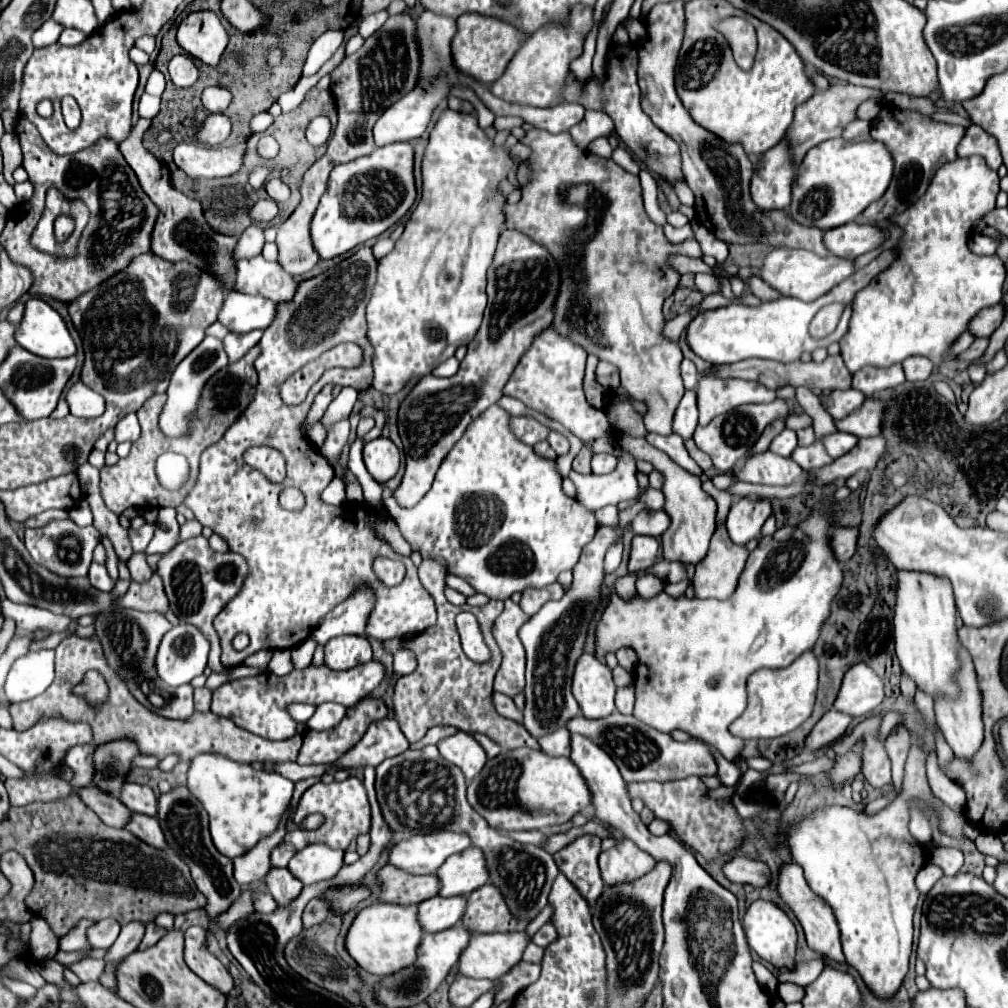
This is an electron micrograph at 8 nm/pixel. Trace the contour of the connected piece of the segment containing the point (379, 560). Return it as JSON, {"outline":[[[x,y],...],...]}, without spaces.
{"outline":[[[376,555],[372,567],[374,567],[376,577],[378,577],[386,587],[394,587],[394,585],[402,583],[402,579],[406,577],[406,567],[404,567],[404,563],[394,561],[394,559],[388,559],[388,557],[384,557],[384,555]]]}

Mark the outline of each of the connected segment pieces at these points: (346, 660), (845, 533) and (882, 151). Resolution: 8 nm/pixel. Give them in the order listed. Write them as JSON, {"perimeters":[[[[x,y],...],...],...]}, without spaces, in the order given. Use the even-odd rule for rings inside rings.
{"perimeters":[[[[342,635],[336,639],[330,639],[324,647],[326,653],[326,665],[334,671],[346,671],[356,665],[372,661],[372,649],[366,637],[358,635]]],[[[835,527],[830,534],[830,545],[838,557],[838,561],[846,563],[856,553],[858,528]]],[[[828,139],[826,143],[812,147],[796,169],[788,213],[800,225],[818,227],[824,231],[840,227],[856,221],[870,203],[880,199],[886,193],[892,175],[894,159],[884,143],[874,139]]]]}

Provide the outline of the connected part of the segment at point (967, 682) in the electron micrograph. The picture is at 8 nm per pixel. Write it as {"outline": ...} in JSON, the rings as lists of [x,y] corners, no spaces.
{"outline":[[[964,649],[960,653],[962,659],[962,669],[958,675],[958,683],[962,687],[962,695],[958,701],[950,703],[950,701],[940,701],[934,705],[936,709],[936,719],[938,719],[938,727],[946,739],[946,743],[952,747],[954,755],[960,757],[964,763],[968,763],[972,767],[974,763],[974,755],[978,753],[978,749],[982,747],[982,739],[984,739],[984,723],[982,723],[982,691],[978,687],[978,679],[976,679],[976,671],[972,665],[972,659],[968,655],[968,651]]]}

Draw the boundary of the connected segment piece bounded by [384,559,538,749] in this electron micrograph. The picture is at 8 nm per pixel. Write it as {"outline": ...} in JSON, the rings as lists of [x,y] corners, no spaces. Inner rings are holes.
{"outline":[[[422,559],[420,567],[418,567],[418,575],[422,585],[432,593],[436,607],[440,611],[438,623],[418,635],[414,635],[414,639],[390,639],[384,641],[384,649],[388,653],[396,653],[400,649],[408,649],[416,655],[418,667],[410,673],[398,679],[396,687],[394,687],[394,695],[392,695],[392,703],[394,703],[394,717],[398,719],[398,725],[402,729],[402,733],[406,735],[406,739],[410,743],[416,743],[424,737],[424,733],[430,727],[436,725],[452,725],[458,727],[466,733],[484,733],[490,739],[494,739],[502,749],[518,749],[518,747],[532,747],[538,749],[536,739],[516,721],[504,719],[502,715],[498,715],[498,711],[494,711],[494,701],[492,701],[492,681],[494,675],[500,667],[502,661],[502,651],[498,647],[498,643],[492,639],[492,625],[498,619],[498,615],[504,609],[502,601],[496,603],[488,603],[483,609],[472,606],[456,606],[446,601],[444,597],[444,589],[446,589],[446,569],[432,559]],[[462,611],[470,611],[476,615],[476,619],[480,621],[482,633],[484,633],[484,641],[488,643],[488,647],[492,649],[492,659],[488,663],[474,663],[470,661],[462,647],[460,647],[460,635],[456,629],[456,615]]]}

